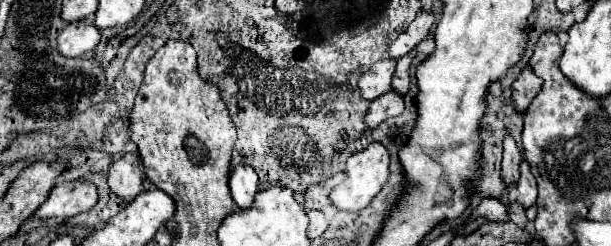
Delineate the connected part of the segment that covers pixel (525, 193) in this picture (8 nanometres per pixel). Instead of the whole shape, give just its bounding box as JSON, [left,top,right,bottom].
[517,162,537,208]

